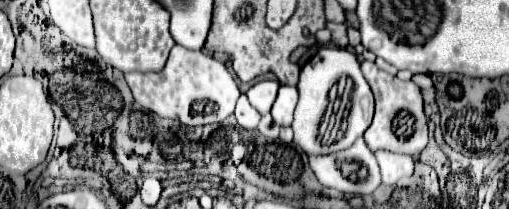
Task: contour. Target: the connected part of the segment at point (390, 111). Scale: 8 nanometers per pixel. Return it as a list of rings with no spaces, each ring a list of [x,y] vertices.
[[[362,61],[362,73],[376,97],[376,115],[374,115],[372,125],[364,133],[366,145],[372,151],[386,149],[392,153],[406,153],[406,155],[422,153],[422,149],[428,143],[428,125],[426,125],[426,115],[424,115],[422,93],[418,85],[412,81],[400,81],[396,75],[390,75],[378,69],[376,63],[372,61]]]

